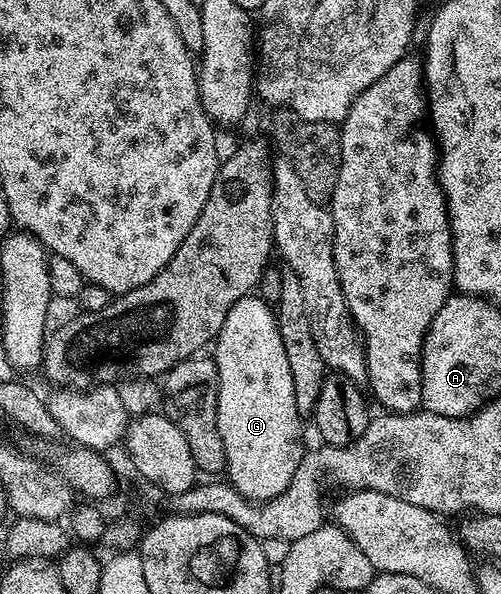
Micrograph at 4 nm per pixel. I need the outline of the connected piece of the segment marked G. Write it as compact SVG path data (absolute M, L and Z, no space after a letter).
M250 294L226 313L224 325L213 341L213 359L219 375L217 430L225 446L225 476L231 487L247 500L272 500L289 486L305 455L303 428L299 425L301 417L293 398L293 374L289 374L289 358L285 358L285 346L277 330L272 305Z

